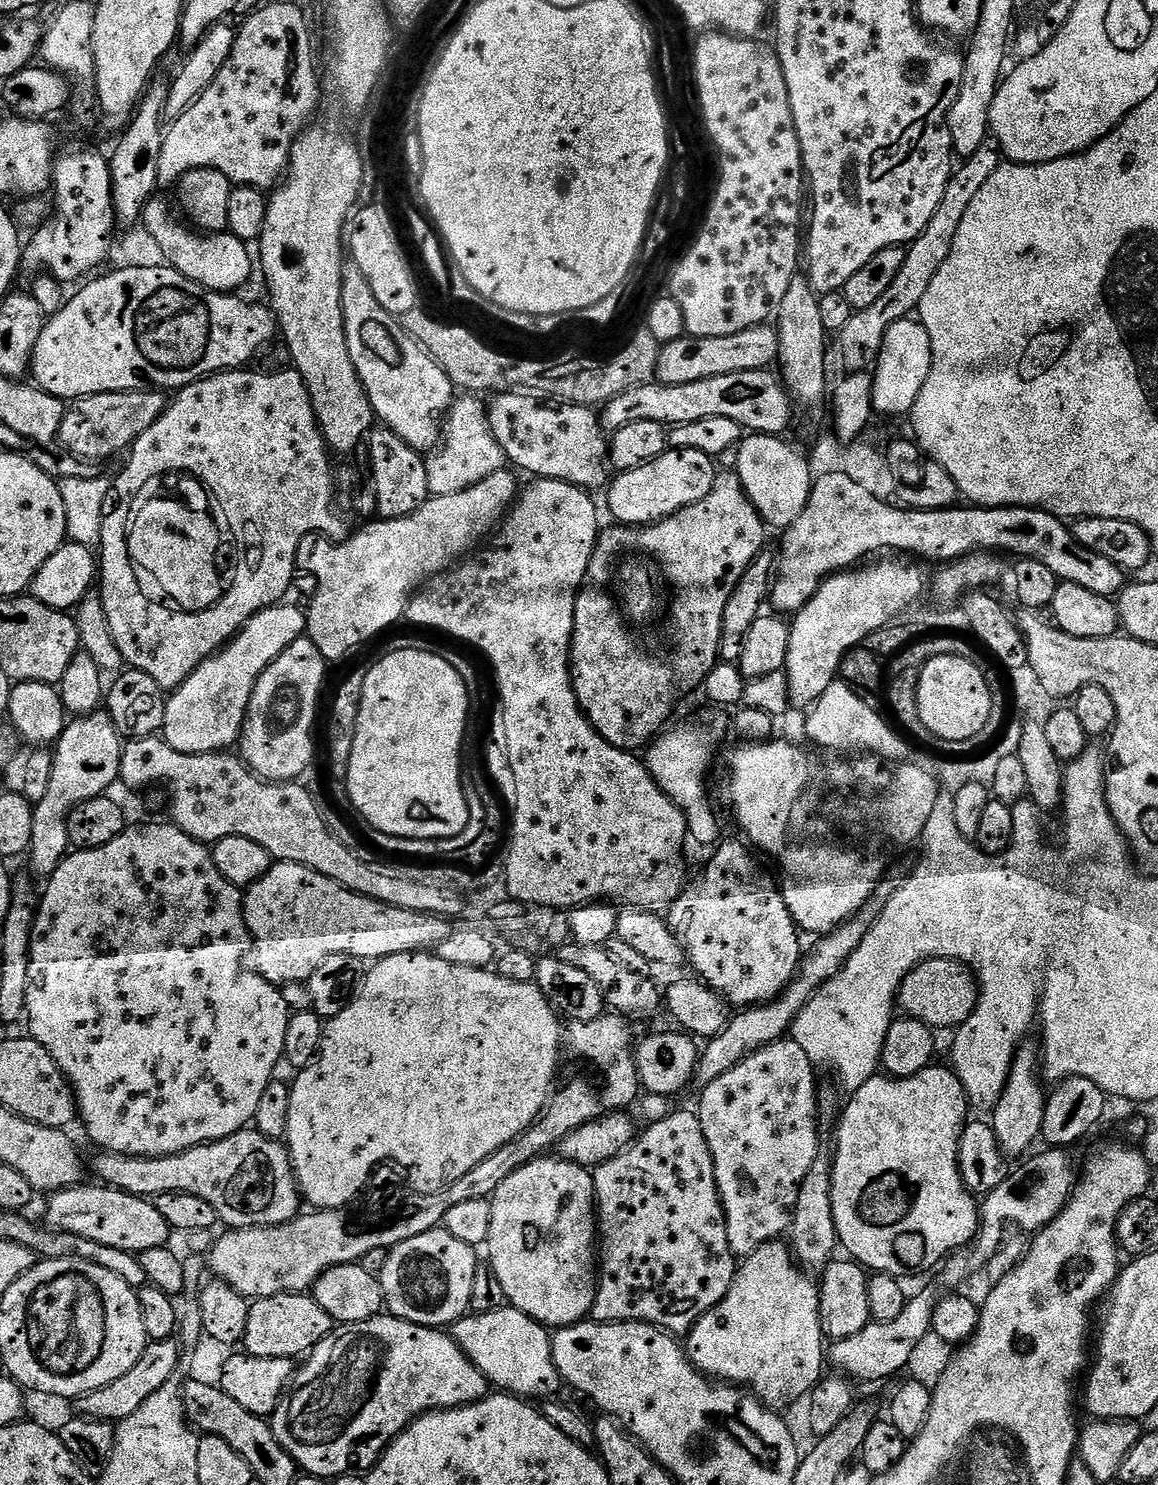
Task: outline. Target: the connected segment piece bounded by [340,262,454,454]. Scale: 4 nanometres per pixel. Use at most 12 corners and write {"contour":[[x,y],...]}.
{"contour":[[344,265],[350,362],[375,419],[431,453],[451,375]]}

